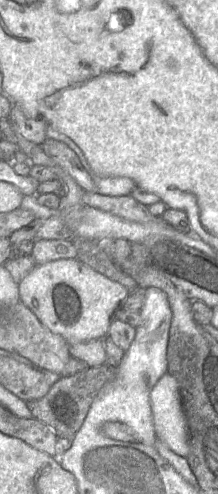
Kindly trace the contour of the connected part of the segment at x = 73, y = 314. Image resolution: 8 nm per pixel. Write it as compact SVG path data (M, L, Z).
M58 259L36 265L19 283L19 297L37 318L66 342L76 344L104 339L128 289L78 260Z

